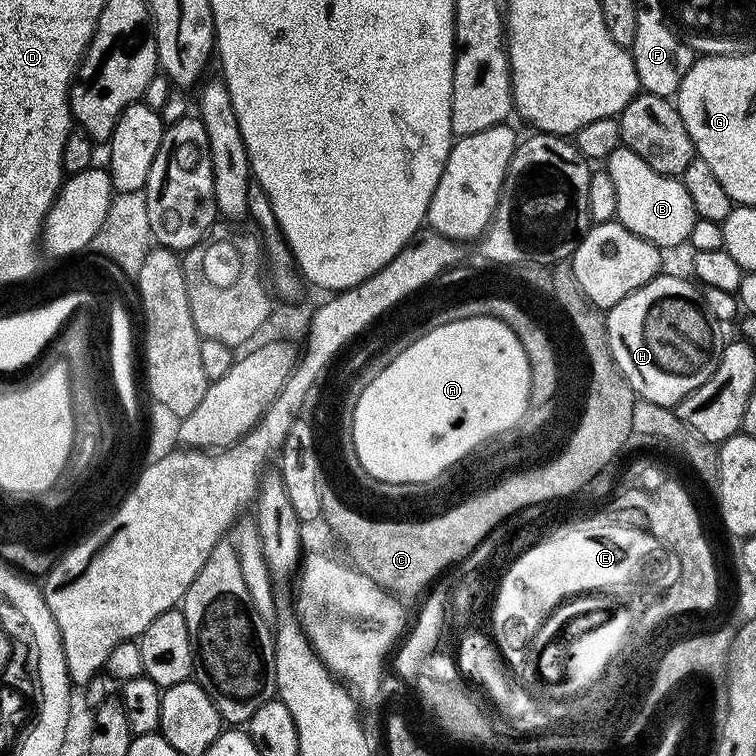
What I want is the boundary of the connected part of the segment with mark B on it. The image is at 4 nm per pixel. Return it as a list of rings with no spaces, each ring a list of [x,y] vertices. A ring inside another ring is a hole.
[[[623,146],[608,156],[606,170],[614,182],[614,194],[618,198],[618,223],[661,250],[688,244],[688,235],[690,230],[694,230],[694,222],[698,217],[694,202],[690,202],[690,194],[686,194],[683,179],[658,174],[658,170],[646,166],[646,162],[642,162],[634,150]]]

